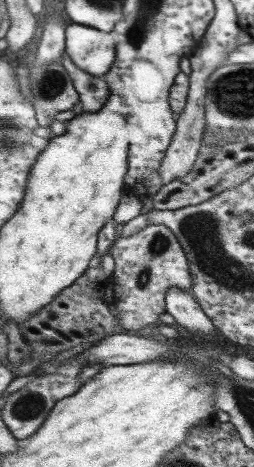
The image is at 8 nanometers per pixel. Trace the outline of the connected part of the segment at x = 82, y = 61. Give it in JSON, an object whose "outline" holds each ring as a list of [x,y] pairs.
{"outline":[[[71,23],[66,28],[66,52],[73,64],[93,76],[109,72],[115,60],[115,38],[91,26]]]}

